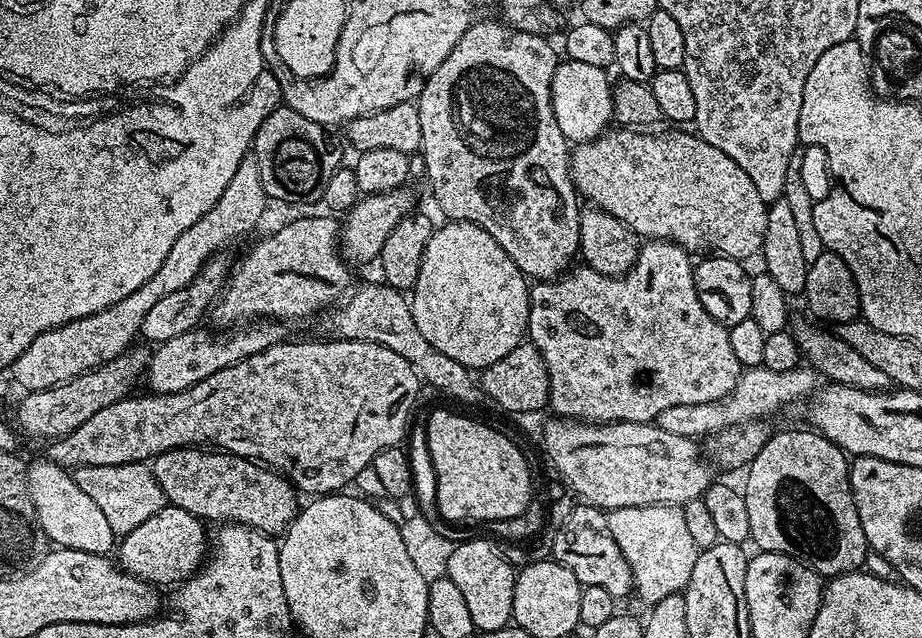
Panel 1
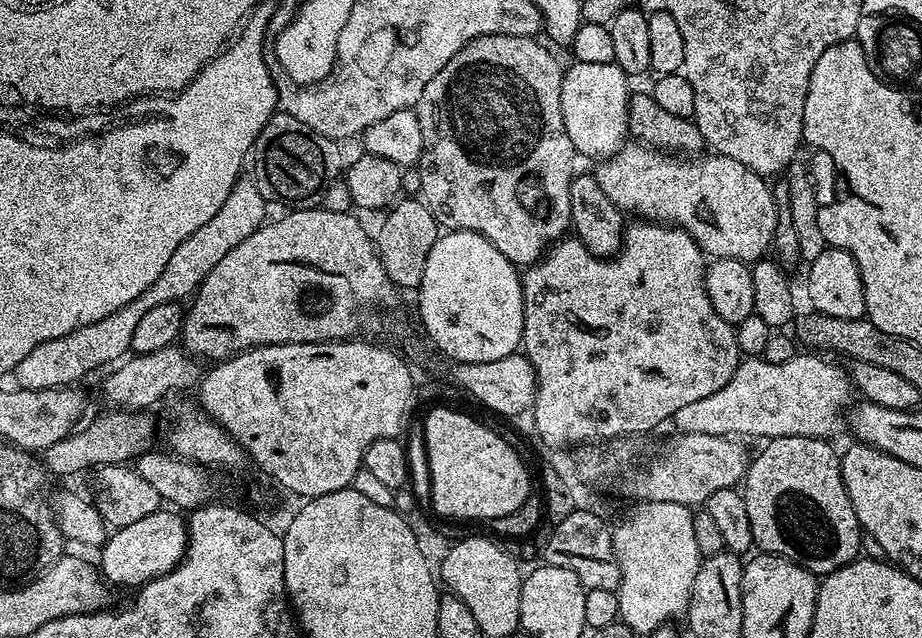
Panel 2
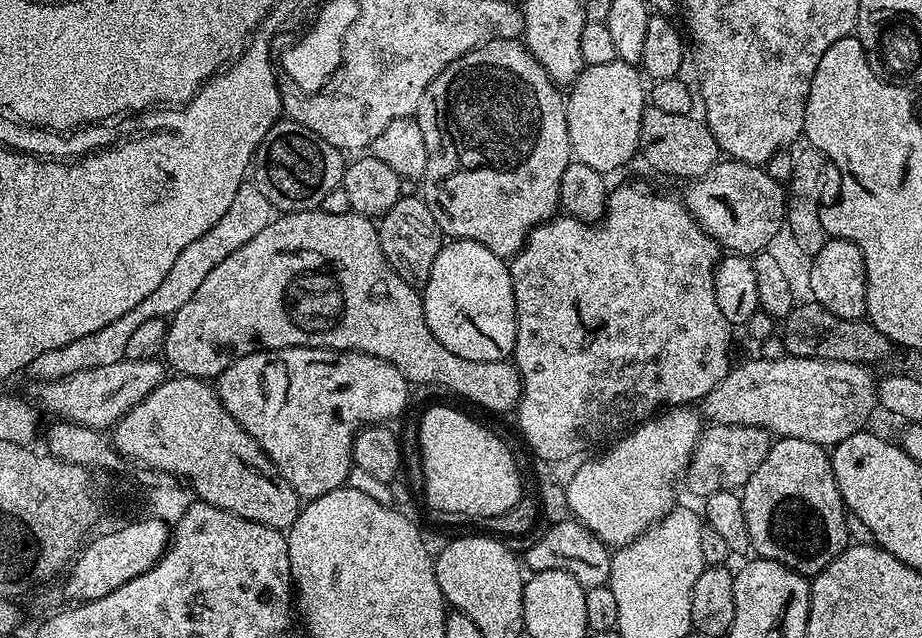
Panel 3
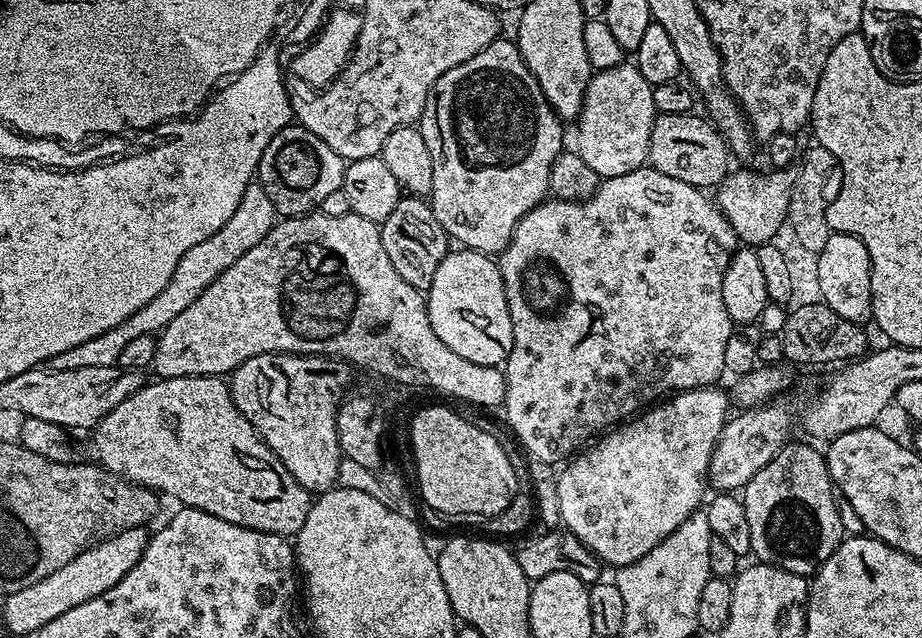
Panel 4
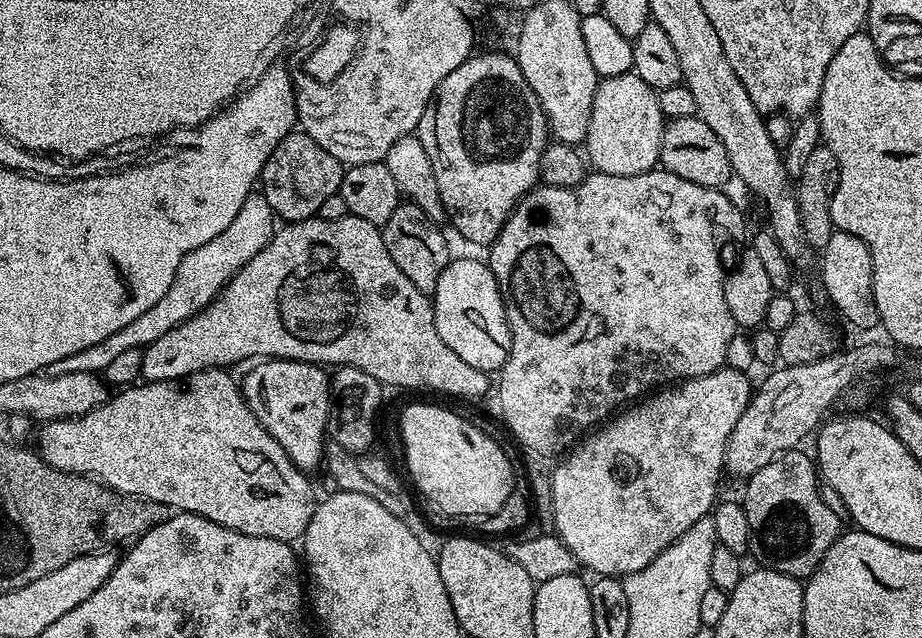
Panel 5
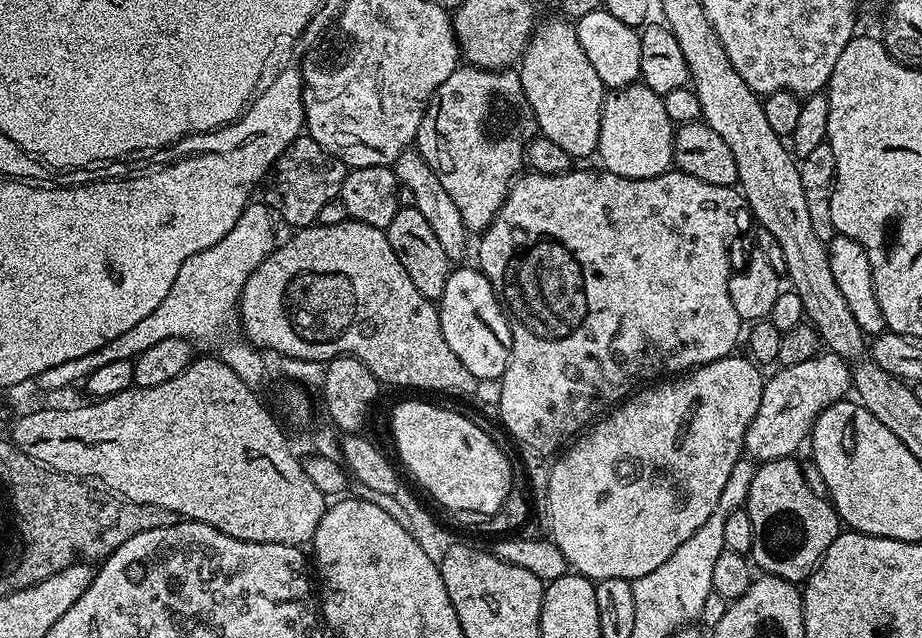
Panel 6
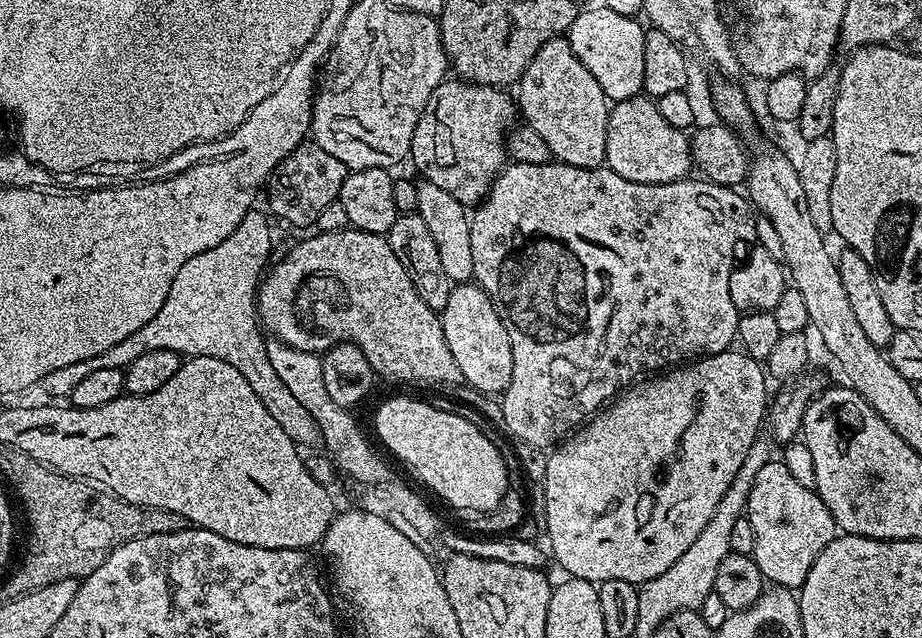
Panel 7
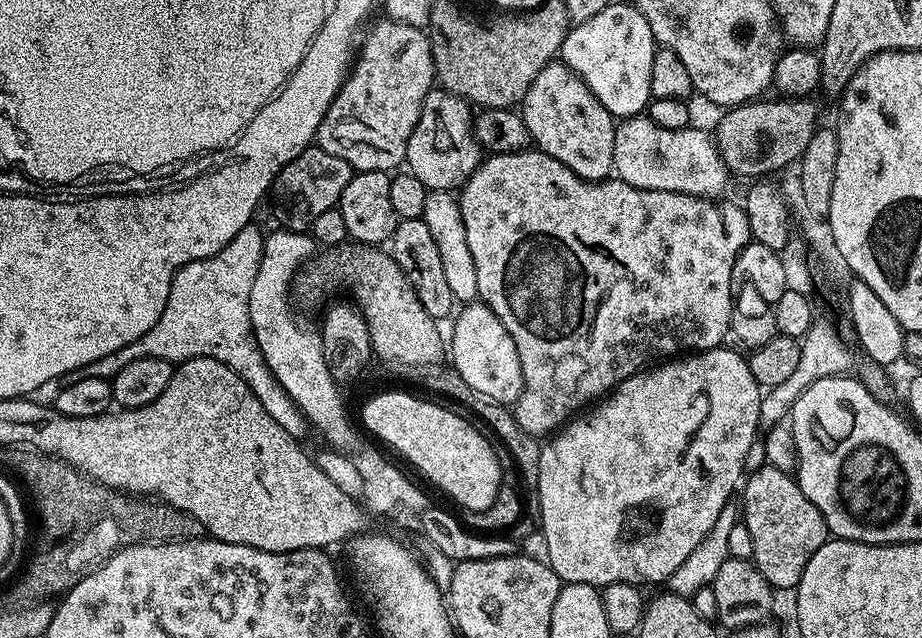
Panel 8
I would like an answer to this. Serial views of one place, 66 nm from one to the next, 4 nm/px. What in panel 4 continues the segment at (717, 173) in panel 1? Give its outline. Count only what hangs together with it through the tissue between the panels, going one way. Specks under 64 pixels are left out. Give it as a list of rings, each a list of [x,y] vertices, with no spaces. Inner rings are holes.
[[[776,170],[773,176],[747,176],[740,172],[724,177],[715,189],[714,203],[728,220],[728,228],[741,236],[748,246],[759,246],[769,243],[776,235],[778,228],[787,221],[790,206],[790,190],[794,186],[795,171]]]

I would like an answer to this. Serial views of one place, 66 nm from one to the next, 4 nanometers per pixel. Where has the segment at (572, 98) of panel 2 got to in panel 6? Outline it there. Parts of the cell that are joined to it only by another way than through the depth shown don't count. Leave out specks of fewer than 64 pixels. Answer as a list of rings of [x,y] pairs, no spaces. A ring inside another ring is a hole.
[[[642,82],[609,91],[602,106],[602,126],[596,152],[605,169],[626,178],[654,178],[673,167],[674,125],[666,114],[664,97]]]

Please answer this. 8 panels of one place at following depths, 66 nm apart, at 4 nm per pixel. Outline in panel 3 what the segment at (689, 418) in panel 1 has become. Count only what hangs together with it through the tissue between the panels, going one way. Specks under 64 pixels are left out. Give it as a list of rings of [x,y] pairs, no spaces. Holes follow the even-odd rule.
[[[783,356],[777,360],[761,360],[753,358],[745,364],[737,363],[735,366],[729,367],[726,378],[718,386],[714,386],[714,390],[710,390],[710,394],[704,397],[702,401],[702,416],[705,421],[711,422],[713,425],[720,424],[736,424],[738,427],[760,427],[771,433],[773,437],[783,438],[802,438],[806,442],[814,442],[825,446],[835,446],[838,442],[842,442],[846,438],[850,438],[850,434],[865,431],[868,419],[872,416],[872,411],[878,408],[878,380],[872,377],[873,369],[863,364],[855,364],[854,362],[834,362],[833,360],[823,360],[822,358],[798,358],[797,356]]]

